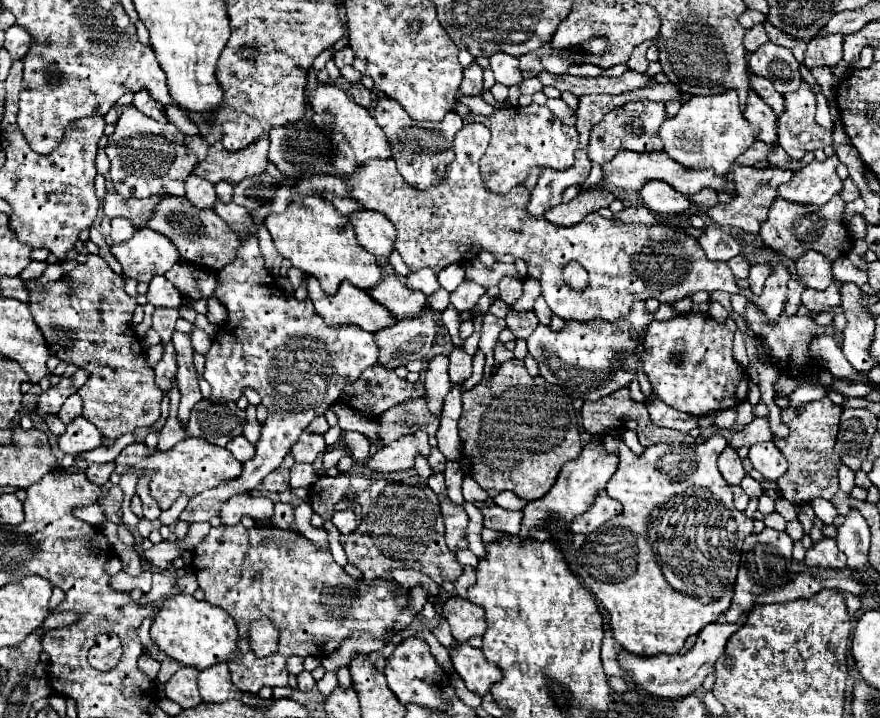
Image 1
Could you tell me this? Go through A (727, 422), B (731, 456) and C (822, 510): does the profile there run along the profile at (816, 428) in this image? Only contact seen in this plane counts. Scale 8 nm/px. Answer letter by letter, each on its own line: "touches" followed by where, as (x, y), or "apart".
A: apart
B: apart
C: touches (819, 497)

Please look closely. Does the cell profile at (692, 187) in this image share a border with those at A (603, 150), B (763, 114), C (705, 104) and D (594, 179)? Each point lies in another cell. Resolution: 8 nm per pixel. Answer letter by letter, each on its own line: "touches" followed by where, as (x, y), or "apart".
A: touches (632, 150)
B: apart
C: touches (694, 167)
D: touches (603, 174)

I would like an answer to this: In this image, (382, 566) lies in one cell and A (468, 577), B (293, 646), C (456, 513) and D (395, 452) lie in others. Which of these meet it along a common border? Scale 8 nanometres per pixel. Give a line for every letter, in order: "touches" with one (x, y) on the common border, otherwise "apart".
A: touches (460, 575)
B: touches (374, 581)
C: touches (444, 526)
D: touches (374, 473)

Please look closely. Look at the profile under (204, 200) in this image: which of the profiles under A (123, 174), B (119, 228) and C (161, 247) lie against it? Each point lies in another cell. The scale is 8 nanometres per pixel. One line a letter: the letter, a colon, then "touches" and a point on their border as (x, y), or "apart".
A: touches (184, 184)
B: apart
C: apart

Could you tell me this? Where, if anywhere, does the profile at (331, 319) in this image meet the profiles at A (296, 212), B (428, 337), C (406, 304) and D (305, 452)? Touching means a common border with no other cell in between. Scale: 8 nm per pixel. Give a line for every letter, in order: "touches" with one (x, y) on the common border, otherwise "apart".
A: touches (338, 287)
B: touches (387, 327)
C: touches (382, 304)
D: apart

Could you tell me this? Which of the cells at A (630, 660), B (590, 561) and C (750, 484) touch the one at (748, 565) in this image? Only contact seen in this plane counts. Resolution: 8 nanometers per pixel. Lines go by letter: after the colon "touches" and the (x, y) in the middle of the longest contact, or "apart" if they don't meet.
A: touches (737, 620)
B: touches (737, 573)
C: apart

